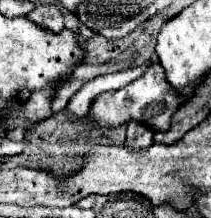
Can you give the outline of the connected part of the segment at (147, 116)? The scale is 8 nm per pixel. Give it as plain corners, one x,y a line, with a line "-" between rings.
156,63
156,65
150,65
142,77
128,83
126,87
98,95
90,105
88,119
96,127
112,127
112,129
128,123
128,121
138,121
138,123
144,123
146,127
150,127
152,131
164,133
164,131
168,131
170,119
178,107
180,107
178,99
174,99
172,87
168,85
168,81
164,77
164,69
160,63

